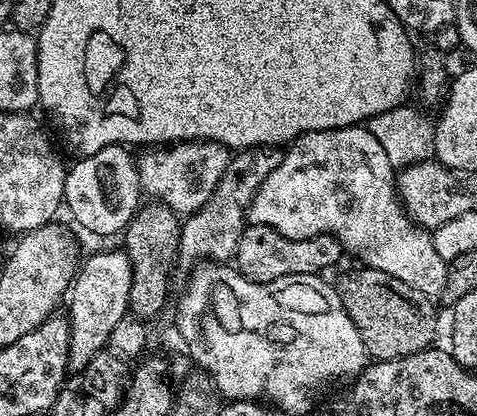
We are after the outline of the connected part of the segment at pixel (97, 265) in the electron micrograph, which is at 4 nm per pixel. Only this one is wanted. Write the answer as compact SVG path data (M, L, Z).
M121 248L106 249L103 253L94 253L90 258L83 260L79 264L78 272L74 274L72 288L68 293L68 305L70 301L70 313L68 312L68 320L70 323L70 346L68 347L68 355L70 356L70 369L81 371L88 367L88 359L92 359L92 355L96 355L101 349L107 348L112 335L112 327L116 327L116 323L120 323L120 319L124 319L124 315L128 312L129 291L132 286L132 263L129 261L129 255Z

